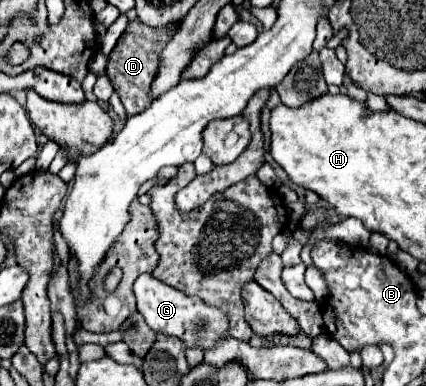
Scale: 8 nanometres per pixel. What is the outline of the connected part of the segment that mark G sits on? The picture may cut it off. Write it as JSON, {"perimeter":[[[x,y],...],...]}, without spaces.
{"perimeter":[[[152,274],[138,276],[138,280],[134,282],[134,294],[136,294],[138,312],[144,316],[144,320],[150,324],[152,330],[164,332],[170,336],[178,336],[186,346],[194,346],[198,342],[202,346],[202,350],[208,350],[218,336],[228,334],[226,332],[228,320],[218,308],[204,304],[196,296],[186,296],[184,292],[180,292],[168,284],[162,284]]]}

